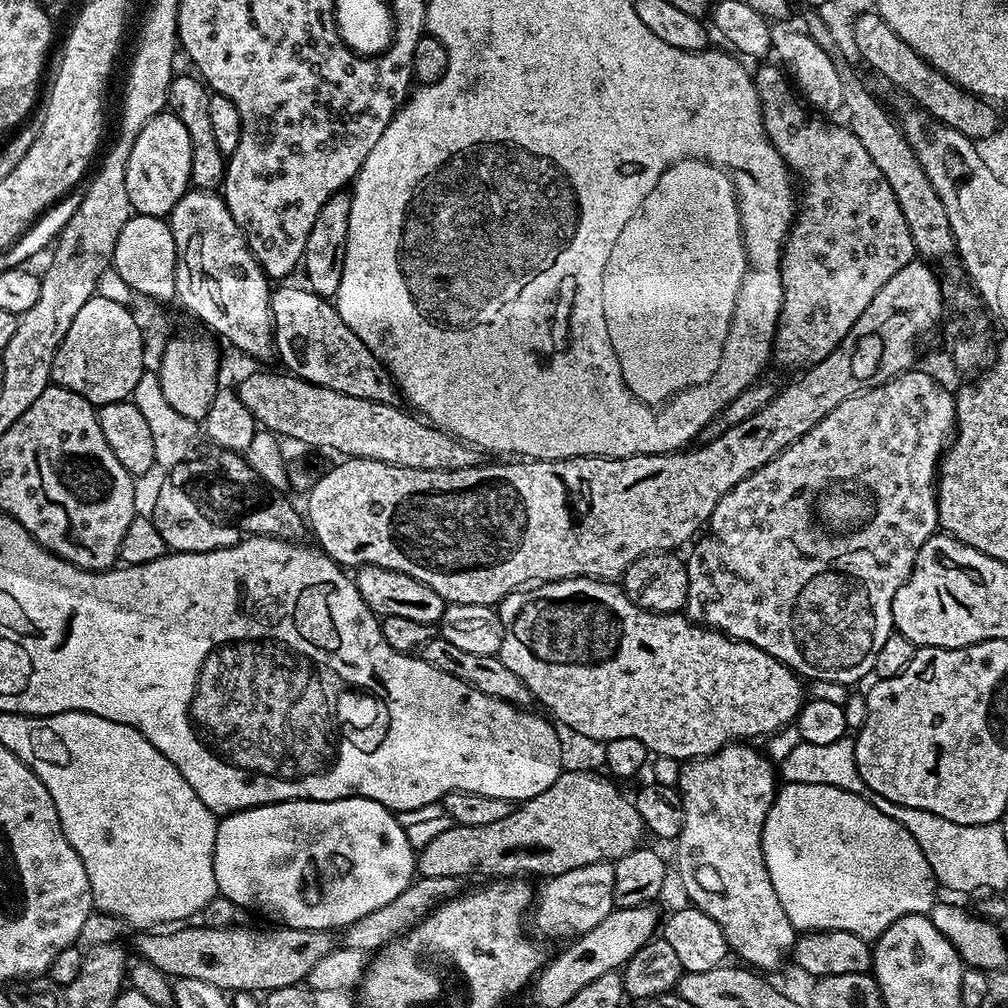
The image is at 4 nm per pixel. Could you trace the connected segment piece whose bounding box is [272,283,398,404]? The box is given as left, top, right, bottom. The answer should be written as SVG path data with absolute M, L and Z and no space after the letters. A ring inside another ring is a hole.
M285 283L272 293L272 342L275 355L291 375L311 384L350 394L350 398L366 398L383 404L396 404L398 389L392 375L376 357L342 322L335 303L322 297L307 286L295 288Z

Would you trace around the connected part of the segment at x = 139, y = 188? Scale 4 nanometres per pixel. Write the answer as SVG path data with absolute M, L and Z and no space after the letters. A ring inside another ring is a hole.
M164 110L146 122L126 162L126 194L130 194L133 213L141 216L167 217L173 206L189 191L190 134L178 117Z

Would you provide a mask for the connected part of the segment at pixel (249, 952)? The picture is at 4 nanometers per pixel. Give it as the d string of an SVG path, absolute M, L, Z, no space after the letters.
M180 926L175 930L148 930L137 935L140 936L136 940L139 959L153 964L169 978L202 978L202 982L210 982L210 986L223 988L229 994L263 994L278 990L278 986L301 983L307 979L314 965L326 958L334 947L333 933L328 930L276 926L273 932L255 932L252 928L241 926L188 927L192 926Z

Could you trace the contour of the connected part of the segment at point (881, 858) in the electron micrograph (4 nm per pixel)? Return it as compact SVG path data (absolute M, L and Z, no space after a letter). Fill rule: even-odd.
M784 784L768 811L762 842L778 902L801 933L849 932L874 942L898 918L931 913L938 902L930 862L910 830L846 790ZM843 896L844 908L824 908L824 900Z

